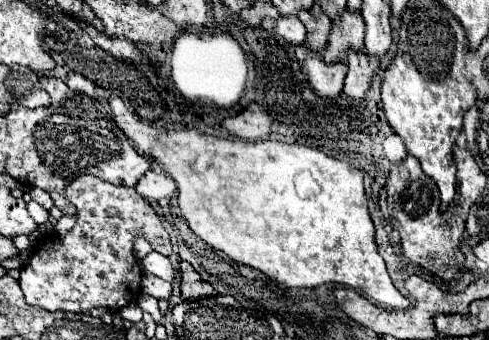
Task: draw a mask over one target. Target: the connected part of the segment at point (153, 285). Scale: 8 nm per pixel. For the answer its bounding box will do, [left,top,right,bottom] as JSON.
[142,273,172,299]

